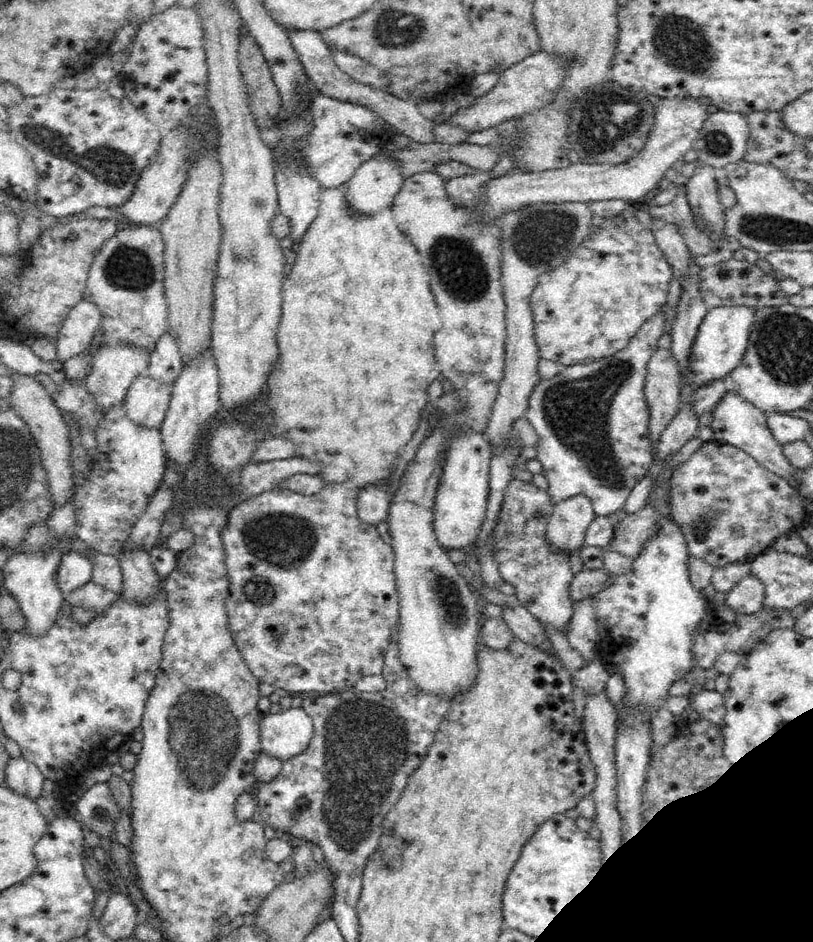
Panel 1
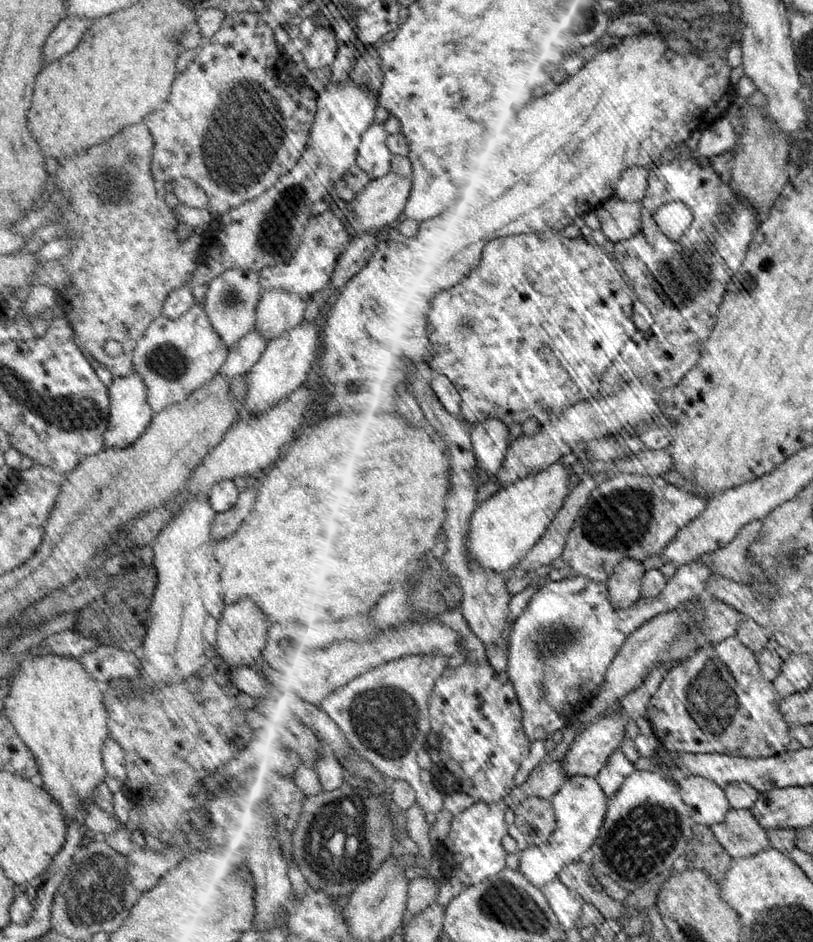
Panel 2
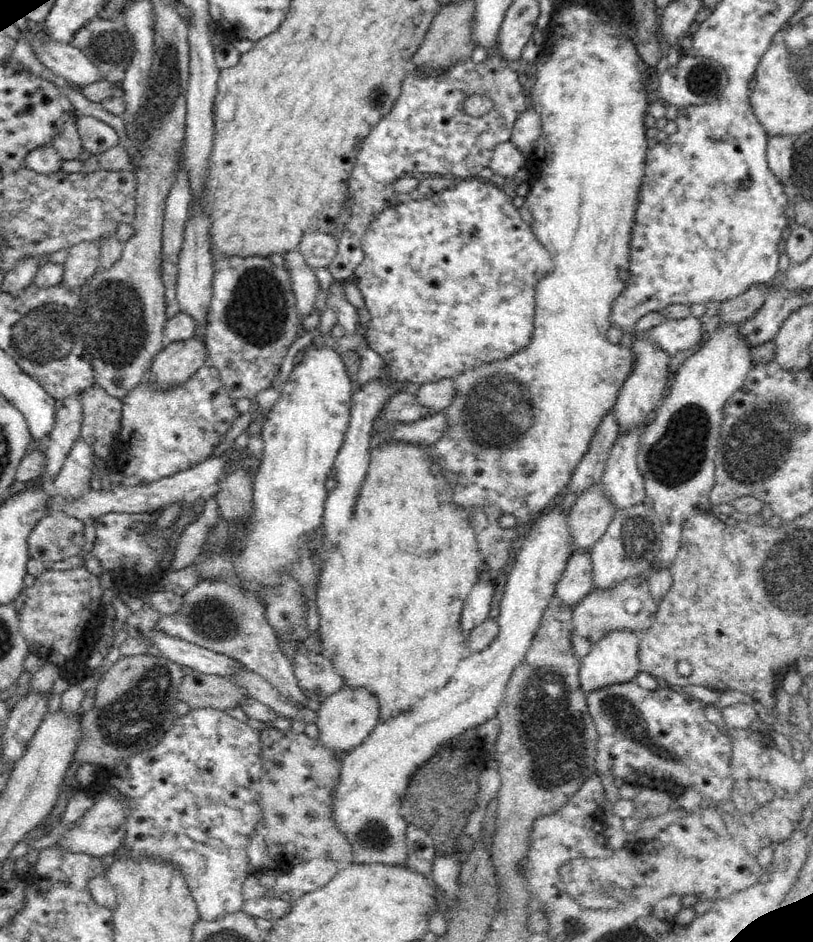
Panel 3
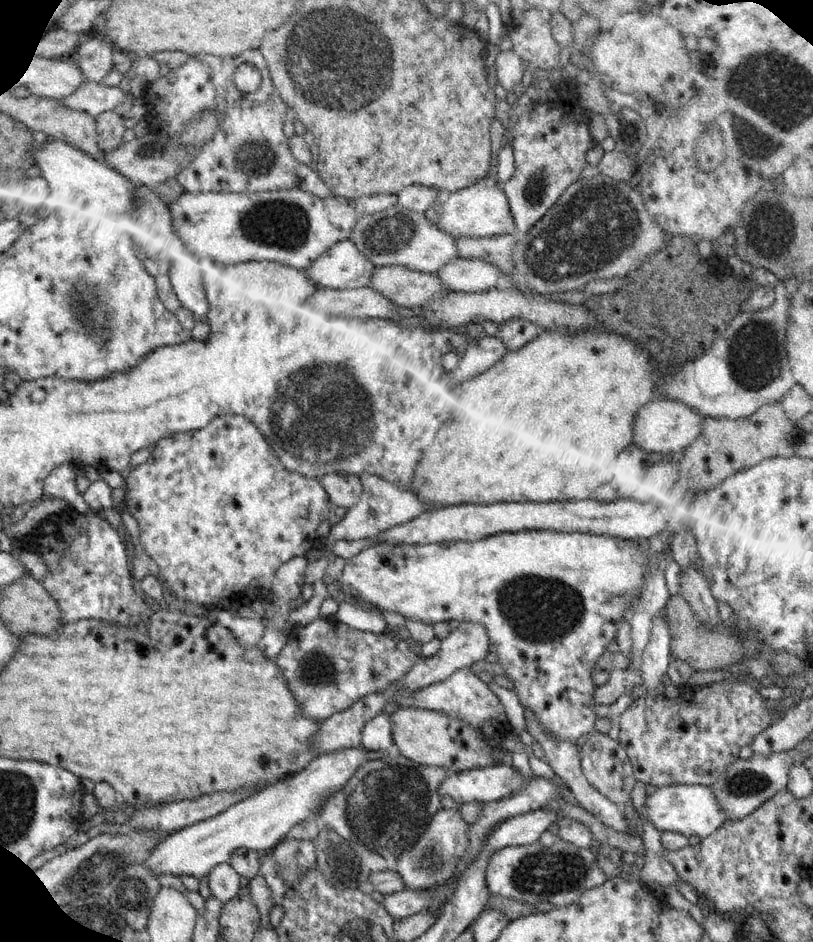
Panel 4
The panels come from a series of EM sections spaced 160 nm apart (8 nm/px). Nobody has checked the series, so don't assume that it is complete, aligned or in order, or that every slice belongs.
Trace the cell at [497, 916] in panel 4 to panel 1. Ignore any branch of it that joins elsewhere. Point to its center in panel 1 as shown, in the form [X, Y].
[786, 427]

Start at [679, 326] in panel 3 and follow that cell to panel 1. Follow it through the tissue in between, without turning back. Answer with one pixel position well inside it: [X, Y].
[75, 569]

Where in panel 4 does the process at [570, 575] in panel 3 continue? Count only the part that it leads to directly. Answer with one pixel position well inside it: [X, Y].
[465, 274]

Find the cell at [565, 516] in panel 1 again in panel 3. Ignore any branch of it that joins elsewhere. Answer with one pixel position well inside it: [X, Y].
[176, 363]

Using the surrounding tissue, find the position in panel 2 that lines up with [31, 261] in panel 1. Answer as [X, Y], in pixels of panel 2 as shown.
[101, 290]

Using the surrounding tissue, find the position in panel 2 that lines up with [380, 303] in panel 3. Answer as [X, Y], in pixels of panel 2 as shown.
[558, 408]

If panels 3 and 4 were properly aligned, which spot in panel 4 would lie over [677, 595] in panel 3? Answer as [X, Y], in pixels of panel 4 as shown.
[410, 170]

